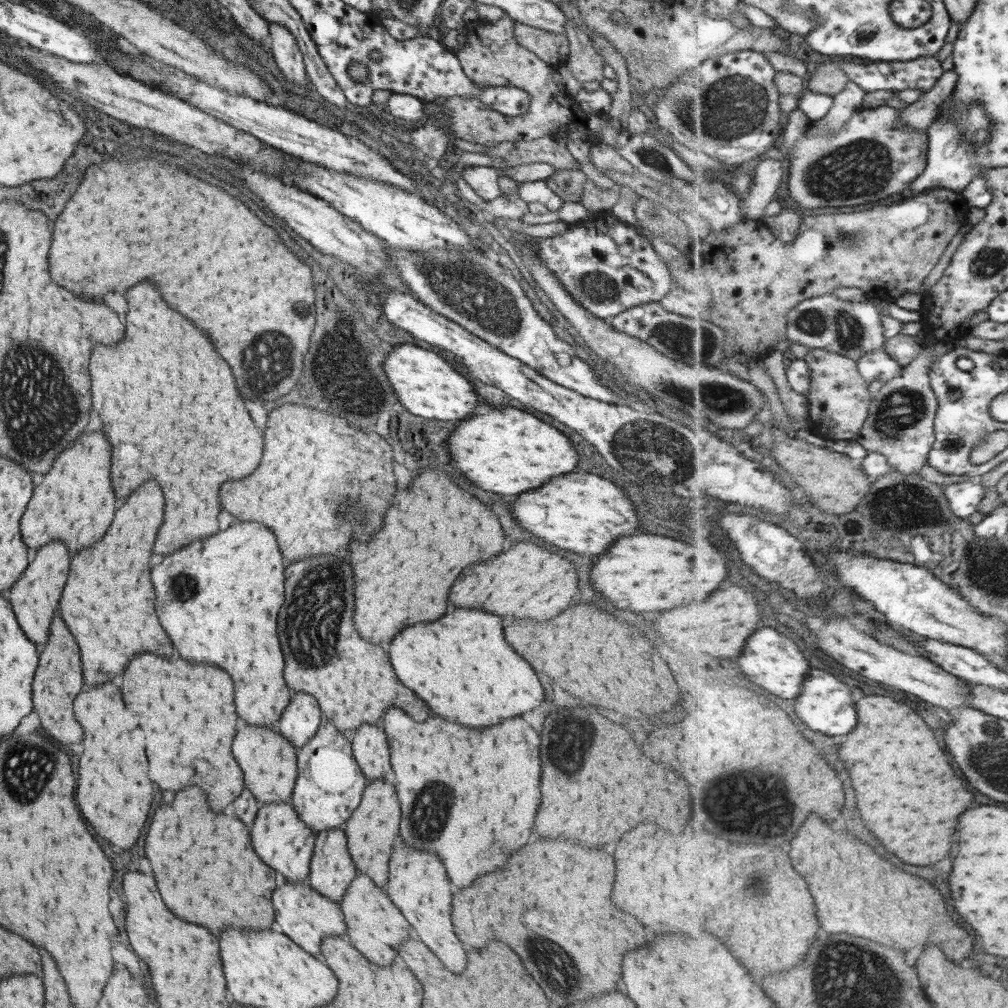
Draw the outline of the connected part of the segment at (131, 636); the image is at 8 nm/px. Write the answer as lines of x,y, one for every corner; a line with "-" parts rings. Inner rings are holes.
153,480
143,482
115,512
113,522
109,524
105,536
89,550
83,550
71,558
69,576
59,600
59,616
67,626
67,608
69,608
69,632
73,634
79,646
85,688
93,688
95,684
103,684
105,680
111,680
113,676
121,674
125,664
139,652
157,652
157,656
171,656
173,652
169,638
165,636
153,612
153,586
149,582
149,556
157,528
161,526
161,514
163,514
163,496
157,482

